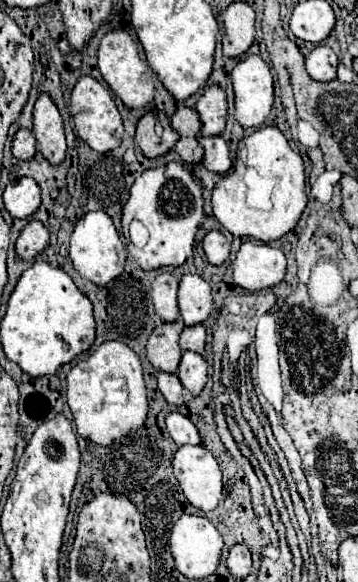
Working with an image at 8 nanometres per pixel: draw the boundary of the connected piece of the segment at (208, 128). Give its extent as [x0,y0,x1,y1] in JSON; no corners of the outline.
[196,86,228,136]

